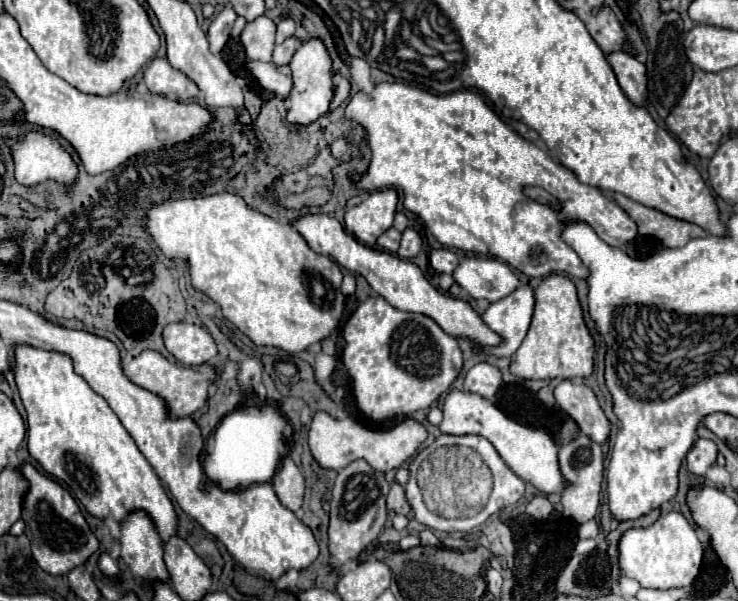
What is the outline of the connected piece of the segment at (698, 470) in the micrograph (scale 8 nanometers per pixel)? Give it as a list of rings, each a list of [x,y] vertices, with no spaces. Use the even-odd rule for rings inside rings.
[[[697,438],[687,452],[687,466],[693,474],[703,476],[717,458],[717,444],[707,438]]]

